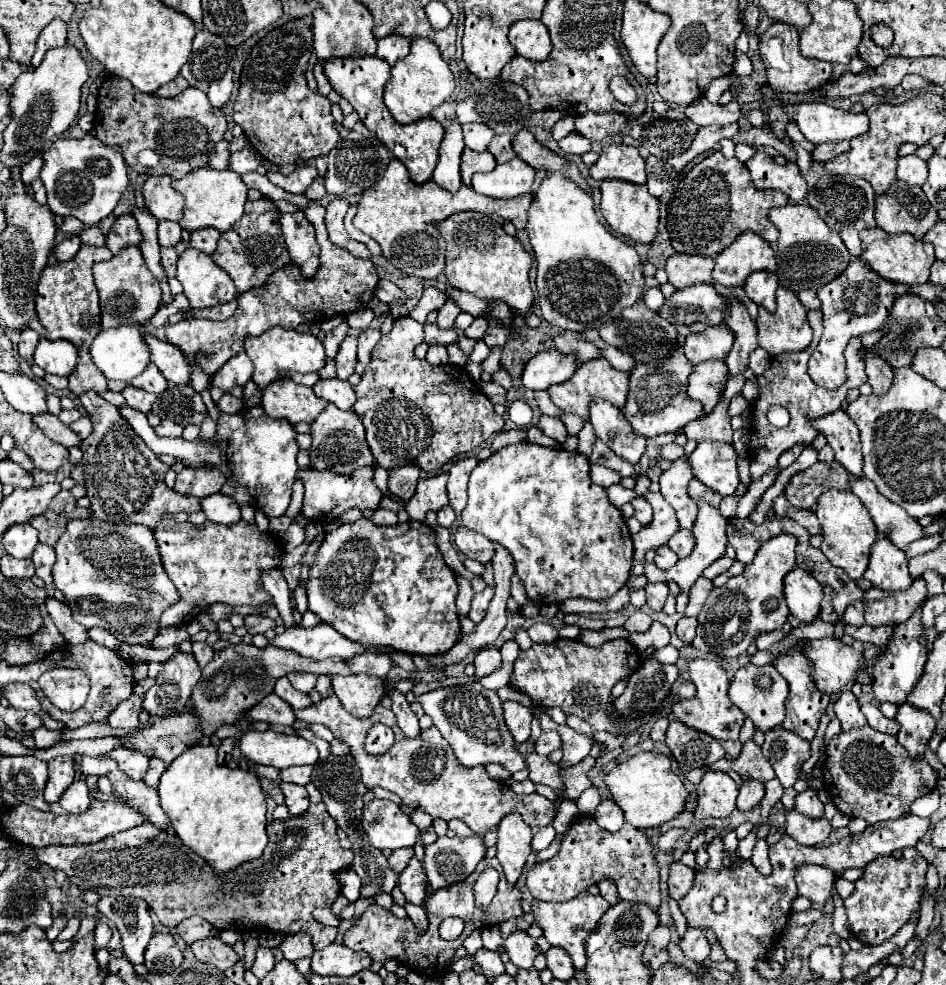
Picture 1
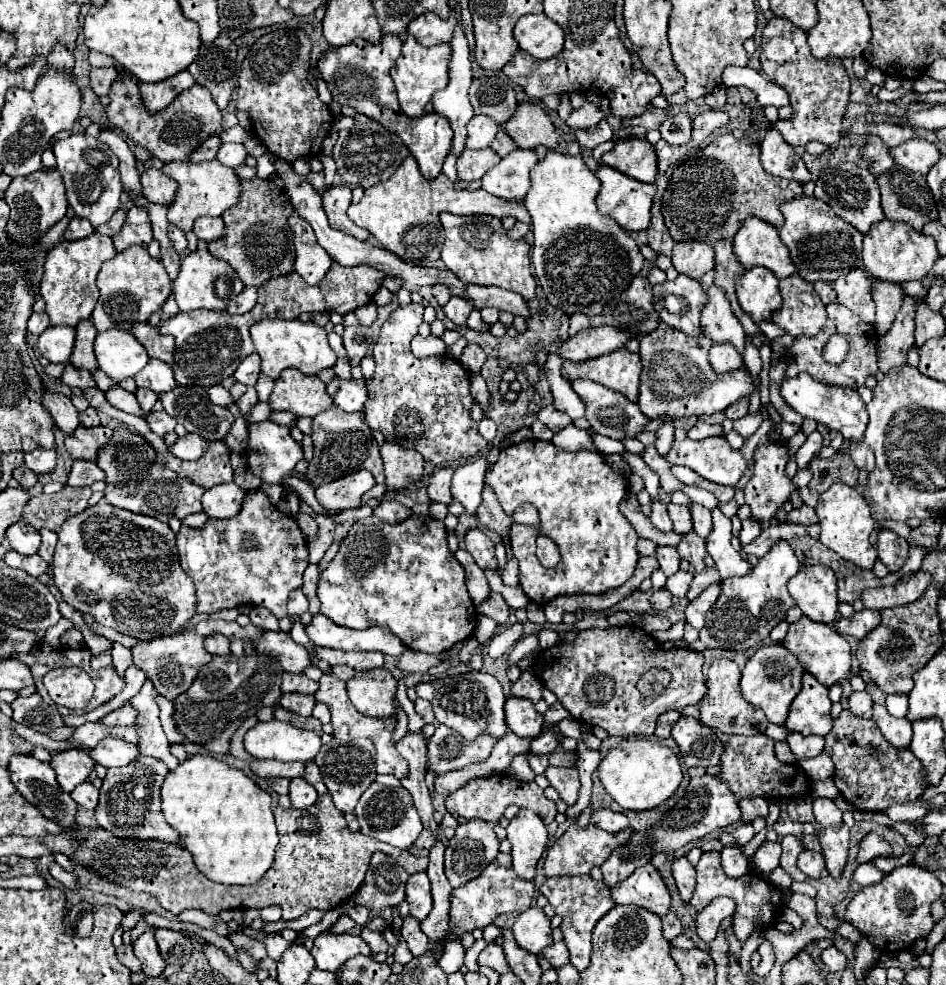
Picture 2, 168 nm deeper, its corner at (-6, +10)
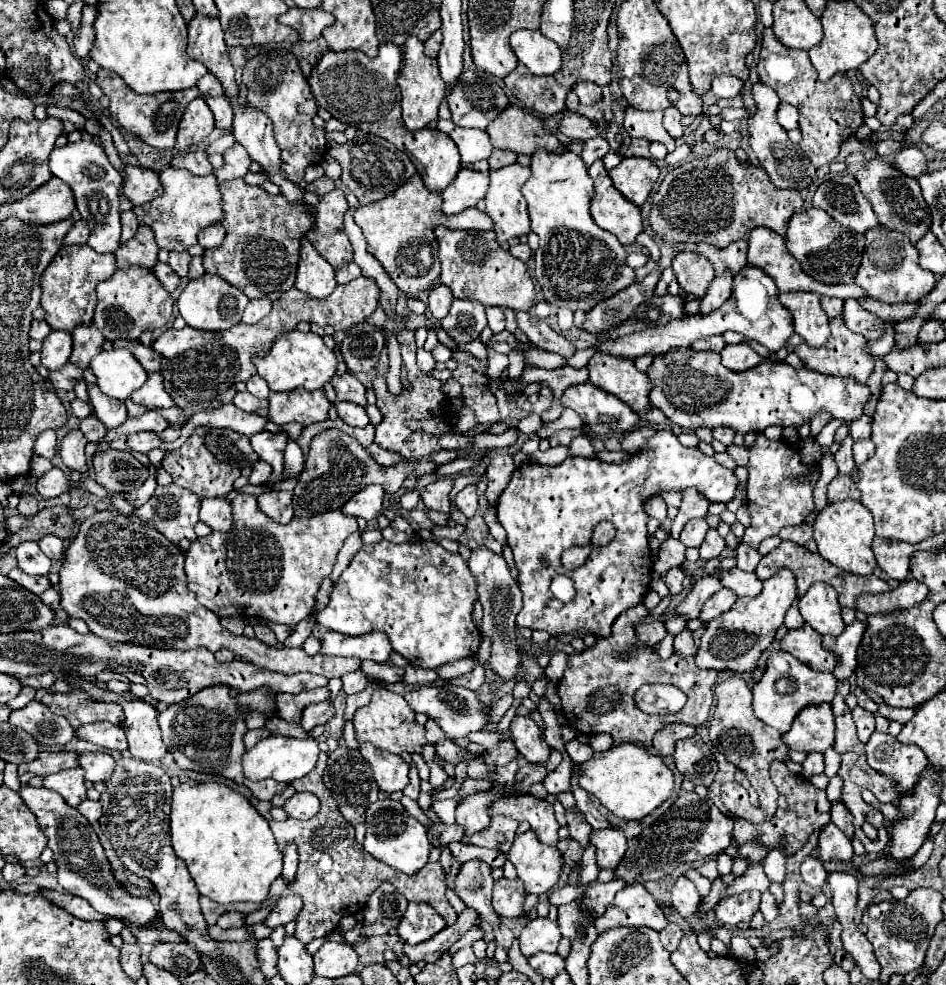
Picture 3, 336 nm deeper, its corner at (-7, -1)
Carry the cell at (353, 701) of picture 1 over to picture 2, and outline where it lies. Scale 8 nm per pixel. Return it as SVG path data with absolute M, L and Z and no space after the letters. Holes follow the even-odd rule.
M382 668L382 670L372 670L372 674L358 674L356 678L352 678L348 682L348 696L360 714L372 718L390 718L396 714L396 704L394 704L396 688L398 680L386 668Z

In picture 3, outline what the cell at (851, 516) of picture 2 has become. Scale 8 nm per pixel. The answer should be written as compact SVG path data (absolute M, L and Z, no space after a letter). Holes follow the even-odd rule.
M845 499L841 503L829 503L825 509L819 511L813 523L813 539L817 541L821 557L853 575L871 575L873 569L877 567L871 551L871 541L874 537L872 514L867 513L867 509L863 509L861 501L853 501L853 499Z

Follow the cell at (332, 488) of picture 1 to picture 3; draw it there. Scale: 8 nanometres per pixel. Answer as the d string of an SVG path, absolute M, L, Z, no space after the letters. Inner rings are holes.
M367 485L359 493L355 493L339 511L353 517L363 517L365 521L375 519L381 511L383 503L383 487L381 485Z

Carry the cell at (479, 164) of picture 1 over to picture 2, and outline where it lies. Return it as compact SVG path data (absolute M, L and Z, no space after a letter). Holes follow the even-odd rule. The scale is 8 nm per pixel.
M492 148L482 150L464 150L456 162L458 172L458 184L456 190L466 188L468 182L480 180L490 168L494 168L500 162L500 156Z

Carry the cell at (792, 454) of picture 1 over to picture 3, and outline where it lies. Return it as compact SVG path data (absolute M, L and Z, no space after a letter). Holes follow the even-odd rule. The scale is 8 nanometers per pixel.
M817 413L817 415L813 415L813 419L811 419L811 437L817 437L819 431L821 431L829 421L831 421L831 415L829 415L829 413Z

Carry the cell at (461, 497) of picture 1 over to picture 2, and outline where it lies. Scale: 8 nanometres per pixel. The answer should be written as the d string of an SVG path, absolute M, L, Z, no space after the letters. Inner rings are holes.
M476 458L460 468L456 468L452 478L452 496L462 502L470 516L476 514L482 498L480 492L484 488L484 474L486 474L486 458Z

